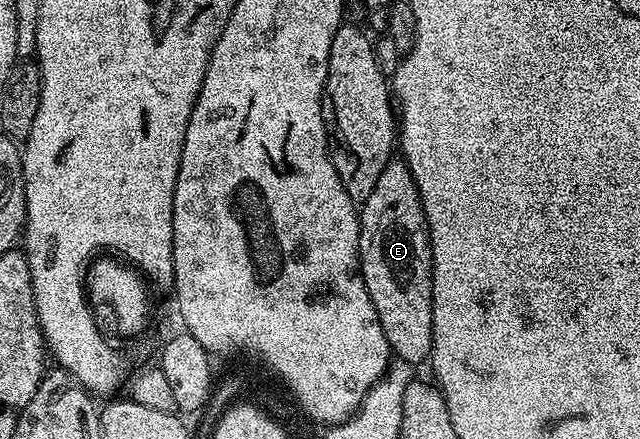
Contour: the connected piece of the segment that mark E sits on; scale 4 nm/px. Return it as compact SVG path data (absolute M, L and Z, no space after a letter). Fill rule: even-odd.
M392 158L385 166L385 170L381 170L381 178L377 178L373 194L369 194L369 198L358 209L358 213L359 269L369 290L369 298L373 298L381 330L385 330L385 338L398 359L404 360L406 364L418 366L422 360L424 363L430 357L433 342L431 235L427 229L427 219L421 206L417 182L402 158Z

